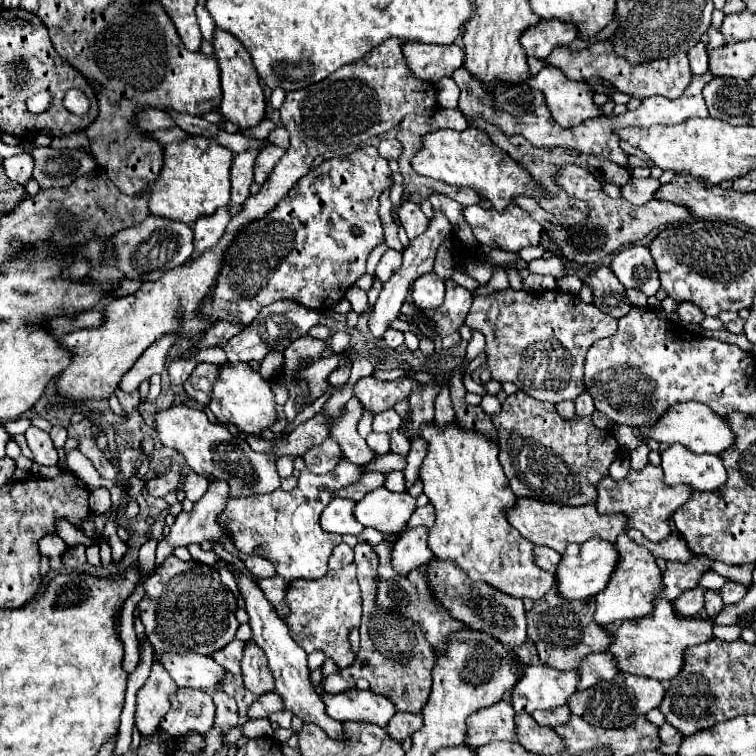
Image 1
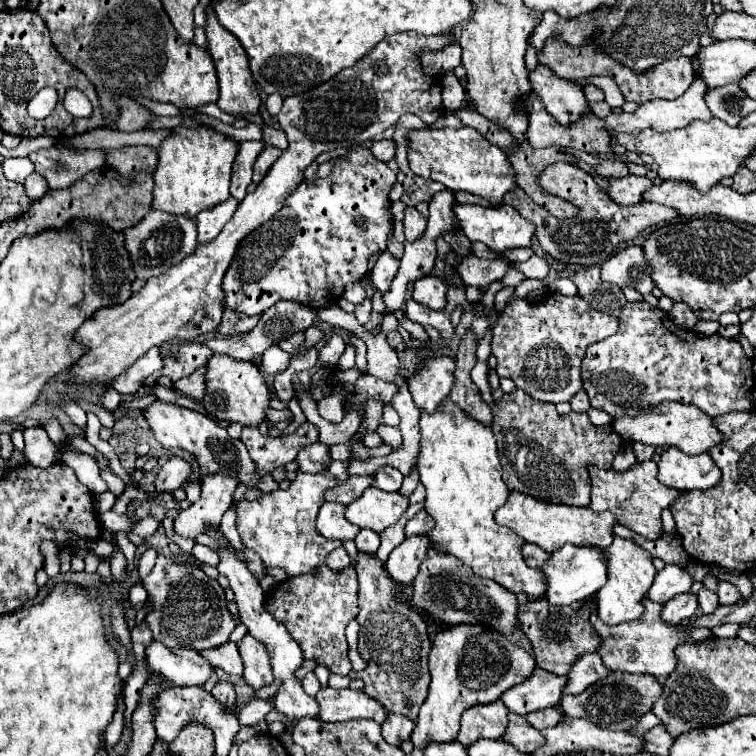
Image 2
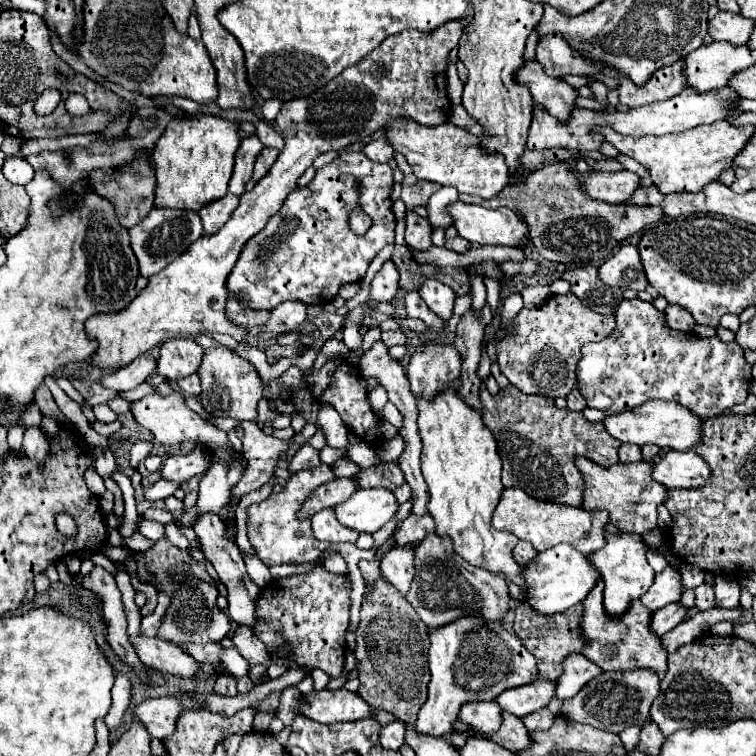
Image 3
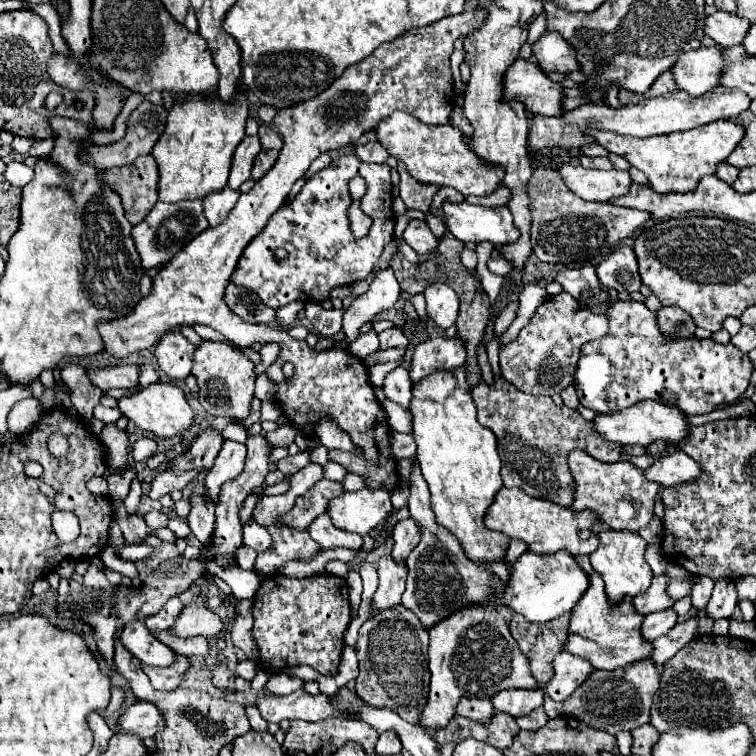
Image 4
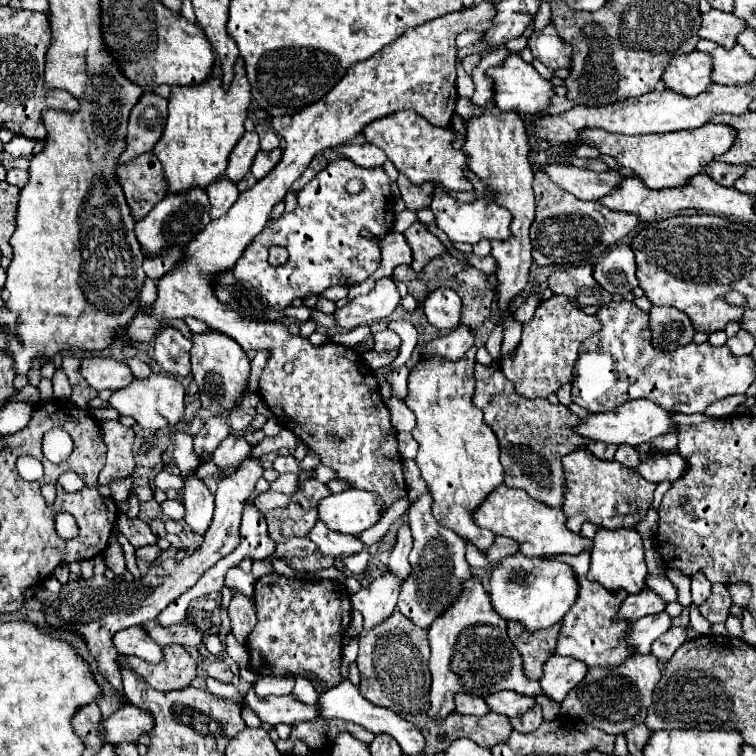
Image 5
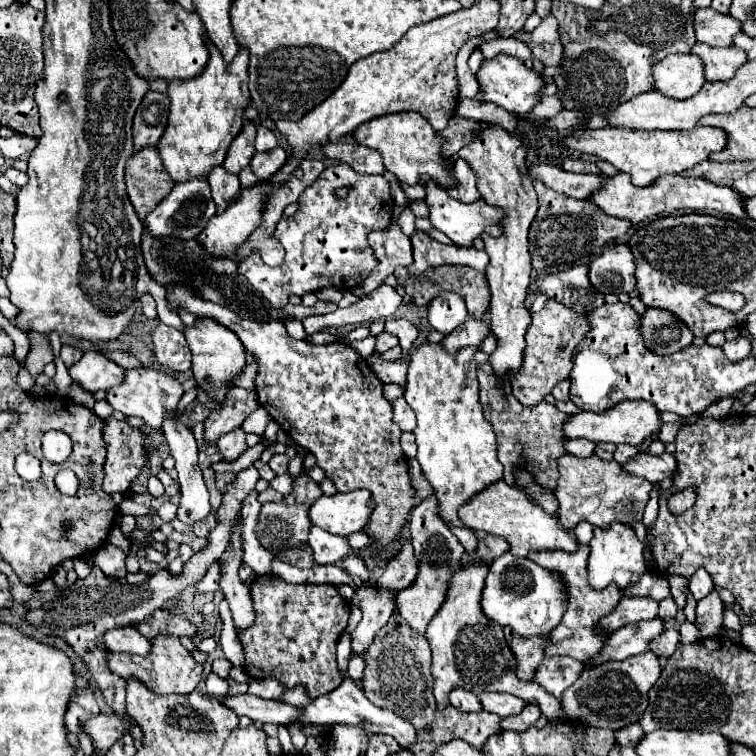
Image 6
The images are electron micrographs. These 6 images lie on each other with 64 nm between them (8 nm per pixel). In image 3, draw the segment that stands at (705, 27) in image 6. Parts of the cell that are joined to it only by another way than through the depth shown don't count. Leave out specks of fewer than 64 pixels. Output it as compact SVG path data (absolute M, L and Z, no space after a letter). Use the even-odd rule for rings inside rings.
M718 12L712 20L708 20L708 34L718 42L730 42L734 46L742 46L748 42L752 34L754 22L742 18L732 12Z

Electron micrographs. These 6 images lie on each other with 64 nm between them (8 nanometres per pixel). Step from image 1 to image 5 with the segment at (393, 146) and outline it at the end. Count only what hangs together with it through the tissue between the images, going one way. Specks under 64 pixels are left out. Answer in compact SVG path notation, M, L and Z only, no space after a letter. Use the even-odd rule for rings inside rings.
M342 144L332 148L338 156L344 156L348 160L352 160L356 166L360 168L380 168L386 162L386 154L372 144Z

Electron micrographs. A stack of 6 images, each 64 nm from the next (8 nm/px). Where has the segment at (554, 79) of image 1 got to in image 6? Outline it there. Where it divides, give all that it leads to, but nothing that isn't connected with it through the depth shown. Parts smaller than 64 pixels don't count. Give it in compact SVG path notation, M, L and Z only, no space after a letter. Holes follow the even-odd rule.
M498 54L492 60L484 60L476 72L476 80L478 80L478 96L476 100L480 102L494 102L498 106L502 106L508 112L516 112L516 114L528 114L532 110L532 106L540 100L538 98L538 90L544 86L542 76L534 70L528 70L524 66L524 62L520 58L508 56L508 54Z

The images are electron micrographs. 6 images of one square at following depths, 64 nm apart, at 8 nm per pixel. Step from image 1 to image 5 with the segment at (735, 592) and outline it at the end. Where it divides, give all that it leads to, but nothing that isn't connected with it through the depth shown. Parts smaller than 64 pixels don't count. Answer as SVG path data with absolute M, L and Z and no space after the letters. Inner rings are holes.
M714 584L712 586L712 594L708 596L706 602L700 604L700 614L710 622L710 624L718 624L718 622L724 622L730 614L730 594L726 590L726 586L720 586L720 584Z

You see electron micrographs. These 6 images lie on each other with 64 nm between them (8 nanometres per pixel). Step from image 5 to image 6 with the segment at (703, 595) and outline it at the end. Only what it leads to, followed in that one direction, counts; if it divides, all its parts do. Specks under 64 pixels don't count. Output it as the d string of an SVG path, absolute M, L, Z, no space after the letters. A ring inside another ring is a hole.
M698 568L698 570L692 574L692 578L690 578L690 582L688 582L688 588L690 588L690 592L694 594L694 598L700 600L700 598L704 598L706 594L712 592L714 584L712 584L710 574L708 574L704 568Z

